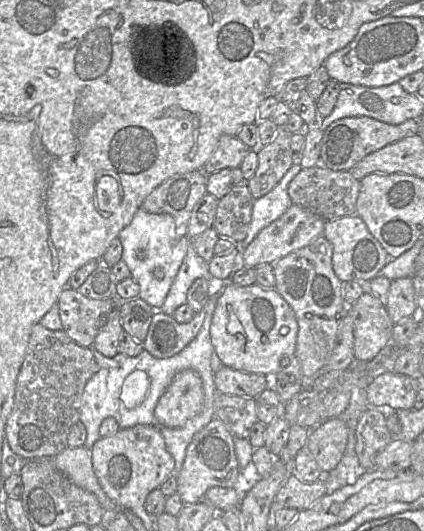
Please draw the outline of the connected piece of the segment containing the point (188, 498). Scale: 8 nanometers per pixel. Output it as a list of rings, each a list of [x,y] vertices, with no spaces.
[[[216,417],[193,436],[187,447],[181,471],[177,476],[177,494],[185,505],[203,500],[206,491],[212,487],[231,488],[235,486],[239,466],[233,438],[234,436],[225,424]]]

